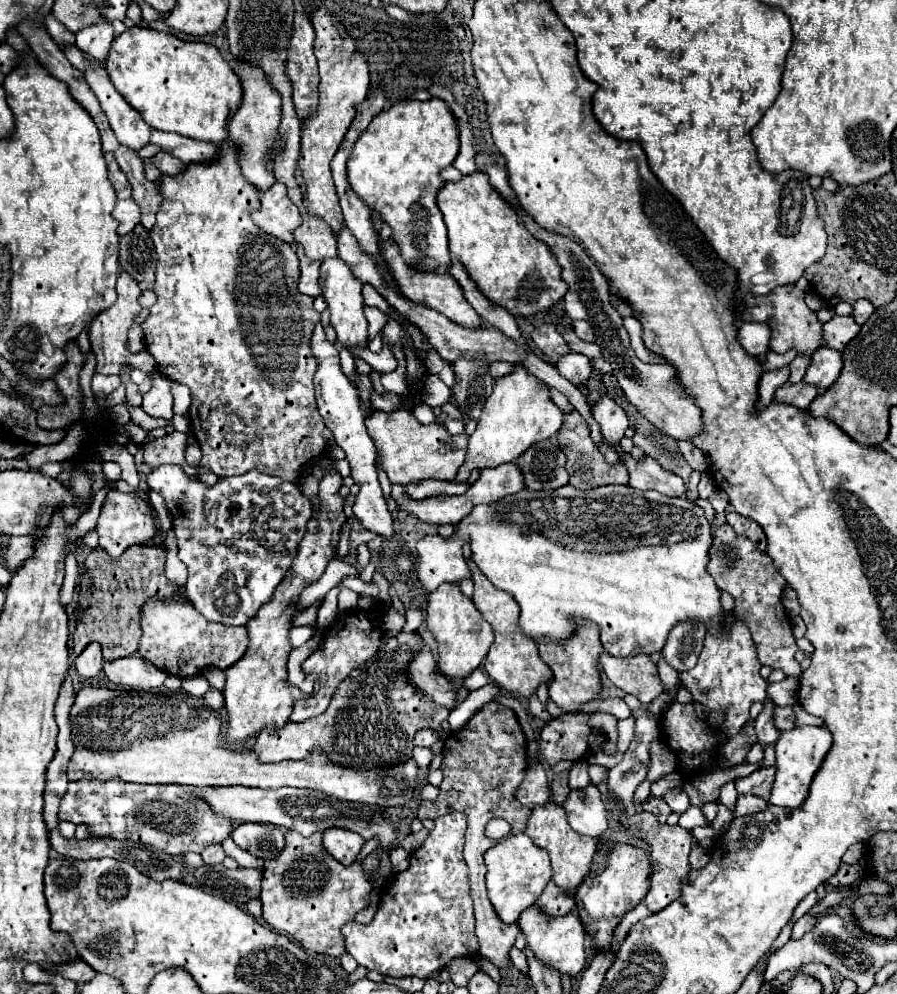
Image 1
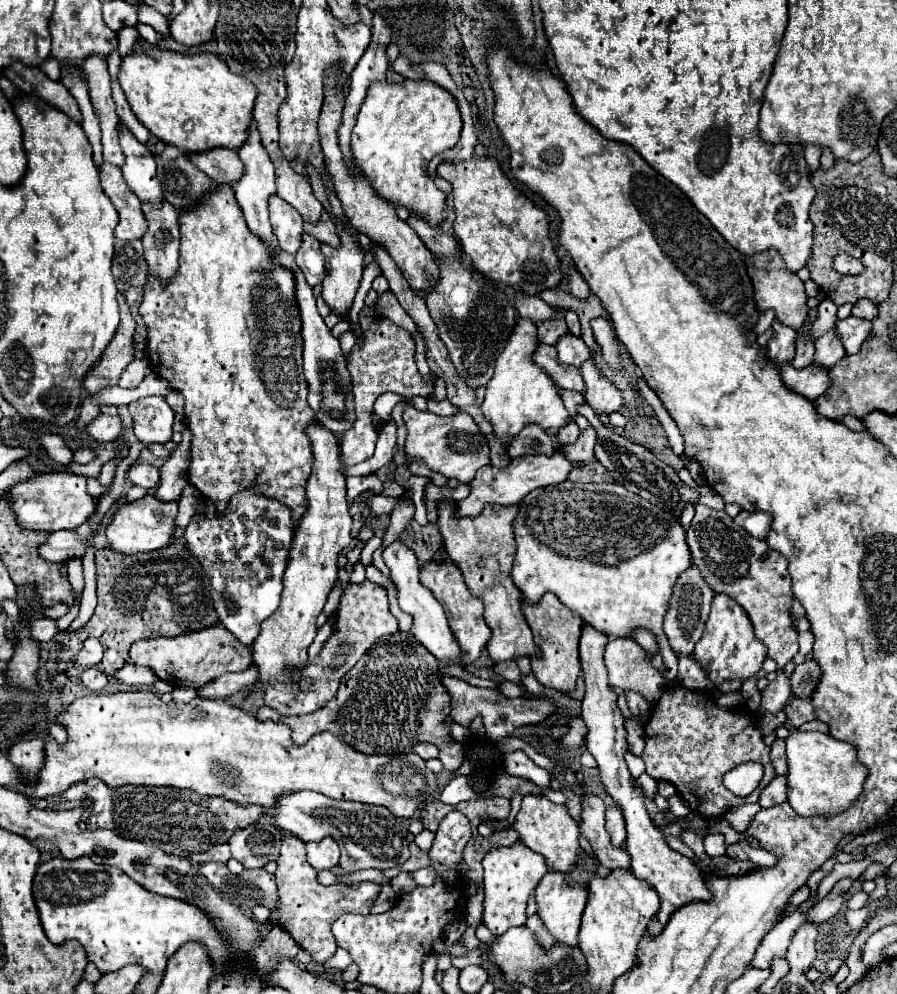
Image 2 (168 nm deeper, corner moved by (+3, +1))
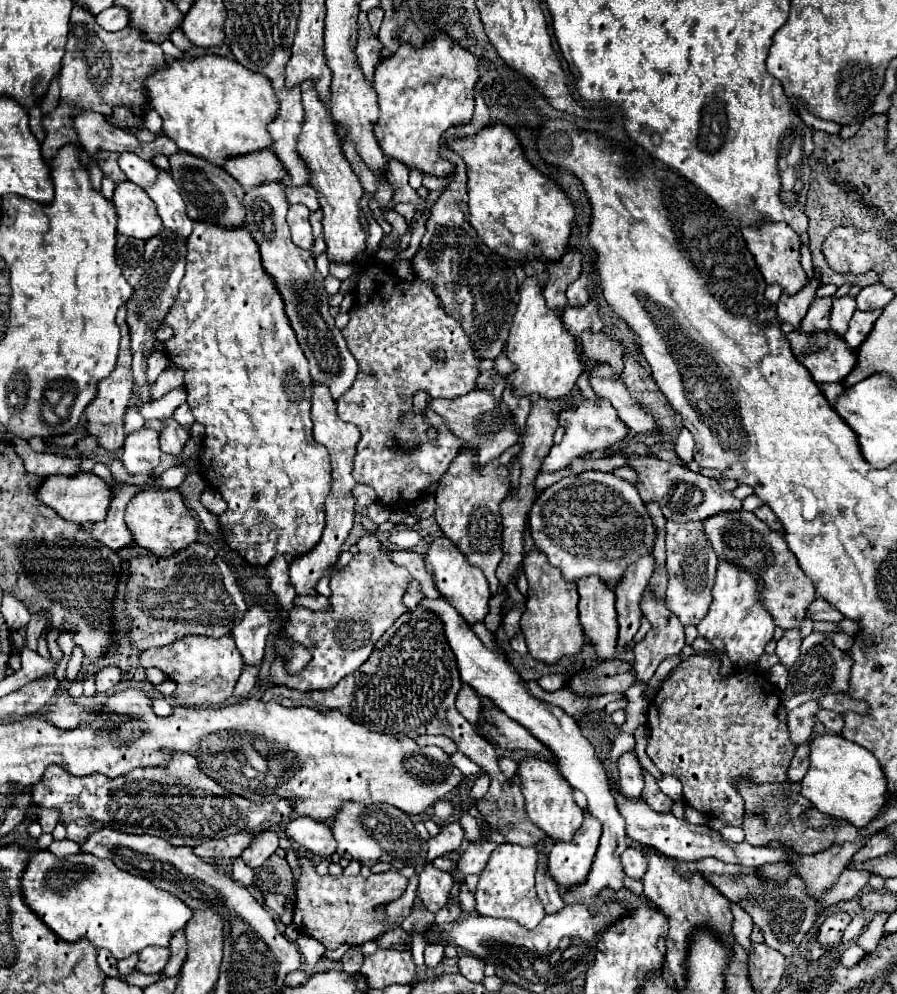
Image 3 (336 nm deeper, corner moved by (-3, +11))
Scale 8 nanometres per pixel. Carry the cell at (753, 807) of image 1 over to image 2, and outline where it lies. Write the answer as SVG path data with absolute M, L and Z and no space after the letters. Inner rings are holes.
M776 776L760 794L760 800L758 804L762 808L772 808L776 804L782 804L786 802L786 792L788 792L788 786L786 786L786 776Z

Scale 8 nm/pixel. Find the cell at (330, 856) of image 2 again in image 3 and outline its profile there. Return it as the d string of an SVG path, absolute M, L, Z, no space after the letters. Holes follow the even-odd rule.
M296 818L288 824L286 834L314 856L330 858L336 852L336 840L332 838L328 824L324 822L312 818Z

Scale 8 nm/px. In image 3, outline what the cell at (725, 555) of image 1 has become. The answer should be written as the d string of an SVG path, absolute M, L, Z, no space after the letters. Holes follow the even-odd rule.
M746 510L736 512L736 516L728 516L728 512L722 516L710 516L708 520L702 520L702 524L718 560L736 564L762 580L760 602L774 618L774 624L782 630L800 630L802 620L806 618L806 608L816 598L816 590L810 578L800 570L796 556L784 540L784 534L768 528Z

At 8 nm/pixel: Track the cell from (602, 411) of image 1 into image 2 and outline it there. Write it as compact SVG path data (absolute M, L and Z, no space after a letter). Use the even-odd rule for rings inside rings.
M586 360L580 366L580 372L582 372L582 378L584 378L586 386L588 386L588 390L584 394L584 400L588 402L588 406L594 412L612 414L622 406L624 400L622 400L620 390L606 376L600 374L594 360Z

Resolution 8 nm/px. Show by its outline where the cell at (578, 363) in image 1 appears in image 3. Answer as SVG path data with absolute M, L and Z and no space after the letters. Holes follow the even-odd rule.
M590 302L582 308L572 308L568 306L564 310L564 316L562 316L562 322L566 326L566 330L574 336L574 338L580 338L580 334L584 330L590 330L590 332L600 332L602 330L602 320L596 312L596 304Z

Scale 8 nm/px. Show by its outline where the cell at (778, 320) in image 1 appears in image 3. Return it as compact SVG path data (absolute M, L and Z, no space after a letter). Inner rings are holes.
M768 222L764 228L742 228L742 236L746 240L748 250L752 252L766 284L778 284L786 294L796 294L808 282L802 264L800 264L800 238L788 224L782 222Z

